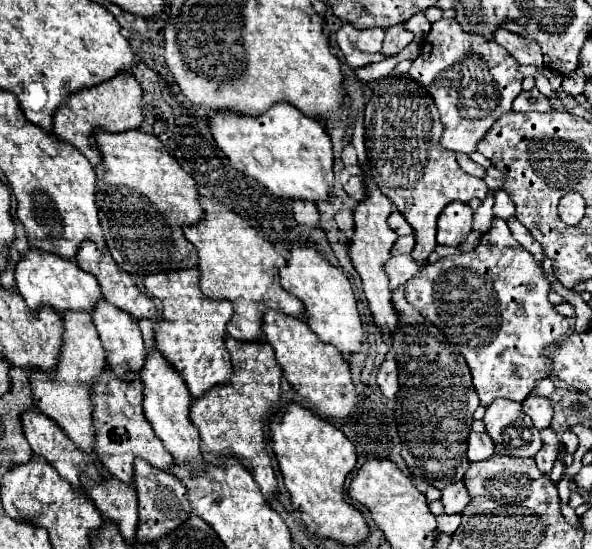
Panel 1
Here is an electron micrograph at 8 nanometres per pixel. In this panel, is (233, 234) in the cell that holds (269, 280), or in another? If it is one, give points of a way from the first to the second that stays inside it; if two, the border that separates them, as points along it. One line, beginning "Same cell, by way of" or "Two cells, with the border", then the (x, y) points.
Same cell, by way of (268, 259)

